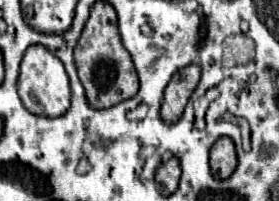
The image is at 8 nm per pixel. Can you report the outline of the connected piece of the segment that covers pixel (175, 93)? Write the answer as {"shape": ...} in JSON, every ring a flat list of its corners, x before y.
{"shape":[[190,63,172,75,164,91,164,101,162,101,162,111,160,111,162,119,166,119,168,123,176,123,180,119,190,95,194,93,200,81,200,73,202,73,200,65]]}

